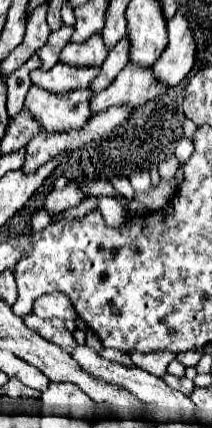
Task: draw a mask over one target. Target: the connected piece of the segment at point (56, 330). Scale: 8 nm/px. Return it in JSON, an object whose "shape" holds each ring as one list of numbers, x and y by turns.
{"shape":[[34,313,24,317,24,323,28,323,30,329,34,329,36,333,44,335,44,339,48,339,50,343,58,345,60,349,64,349,64,353,72,353,76,347,76,341,72,337,72,331,66,329,62,319,40,319]]}

